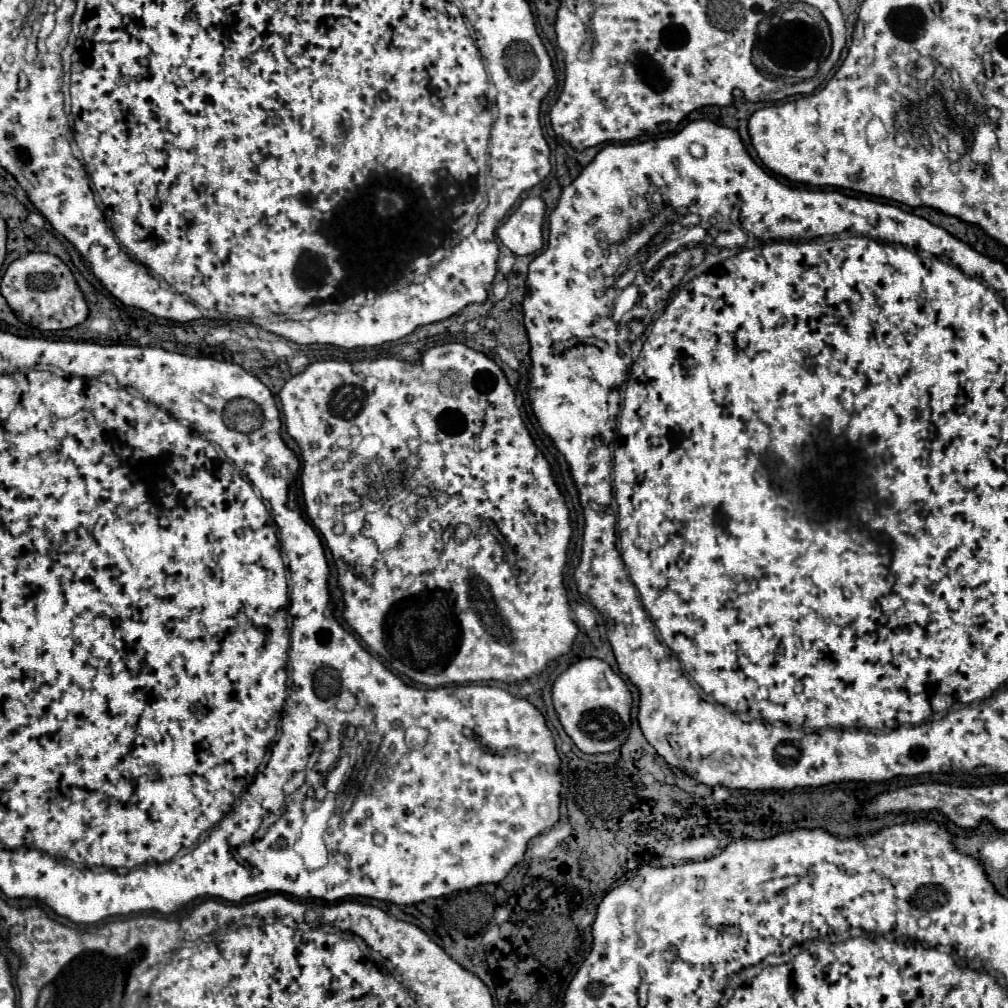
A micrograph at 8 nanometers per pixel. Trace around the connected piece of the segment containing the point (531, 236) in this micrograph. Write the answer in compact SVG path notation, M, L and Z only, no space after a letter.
M526 198L498 228L498 238L516 256L536 254L542 248L542 222L544 222L542 198Z

